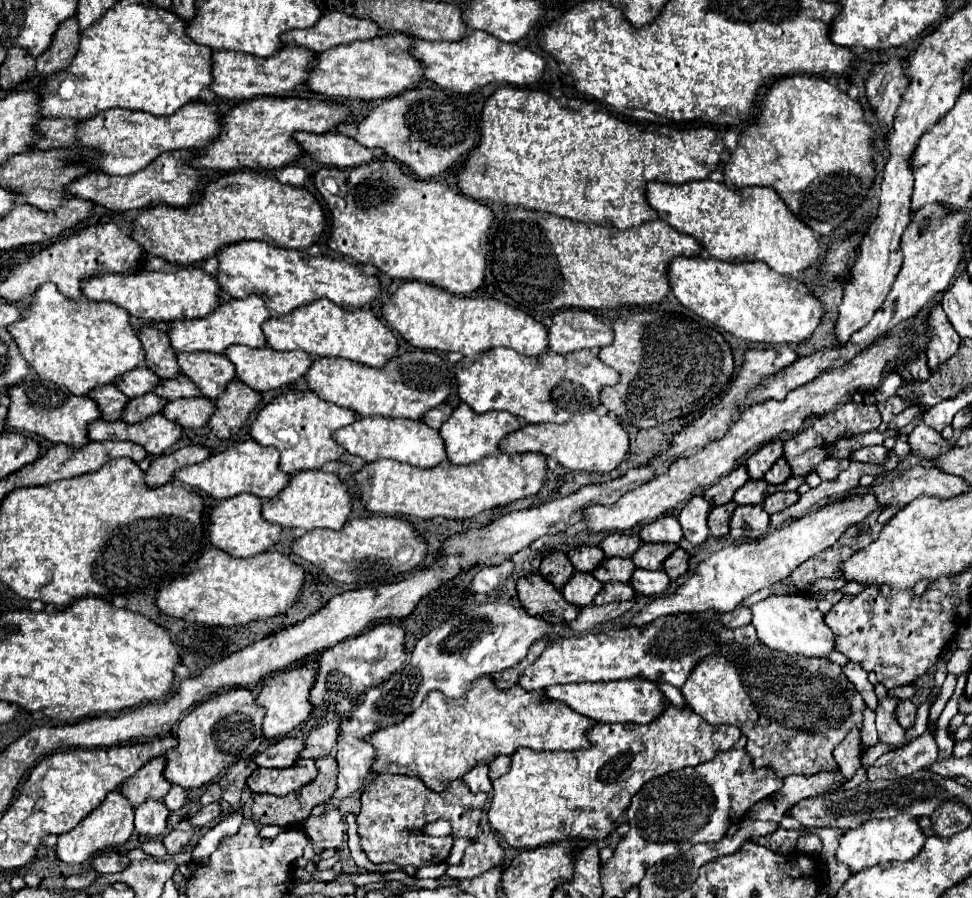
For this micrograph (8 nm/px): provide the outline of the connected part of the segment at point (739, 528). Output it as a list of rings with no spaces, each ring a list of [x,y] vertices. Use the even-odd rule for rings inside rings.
[[[738,506],[730,520],[732,540],[756,540],[768,530],[770,516],[760,506]]]

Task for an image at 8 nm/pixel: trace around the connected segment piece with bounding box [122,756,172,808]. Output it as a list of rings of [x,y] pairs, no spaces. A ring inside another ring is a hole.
[[[158,756],[150,760],[146,766],[142,766],[134,776],[130,776],[122,784],[122,794],[130,800],[130,804],[136,808],[144,804],[146,800],[162,800],[168,790],[172,788],[162,780],[162,768],[164,768],[164,756]]]

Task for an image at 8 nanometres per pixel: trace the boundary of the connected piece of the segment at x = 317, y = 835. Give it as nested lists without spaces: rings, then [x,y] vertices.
[[[330,808],[330,812],[324,812],[322,816],[310,816],[304,824],[304,832],[312,840],[314,848],[336,848],[344,842],[346,822],[336,808]]]

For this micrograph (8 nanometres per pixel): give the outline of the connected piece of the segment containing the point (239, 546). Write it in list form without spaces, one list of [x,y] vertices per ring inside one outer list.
[[[242,494],[230,500],[216,502],[216,506],[210,512],[208,536],[216,548],[230,552],[236,558],[250,558],[276,546],[282,536],[282,526],[272,524],[262,516],[262,500],[258,500],[258,496]]]

